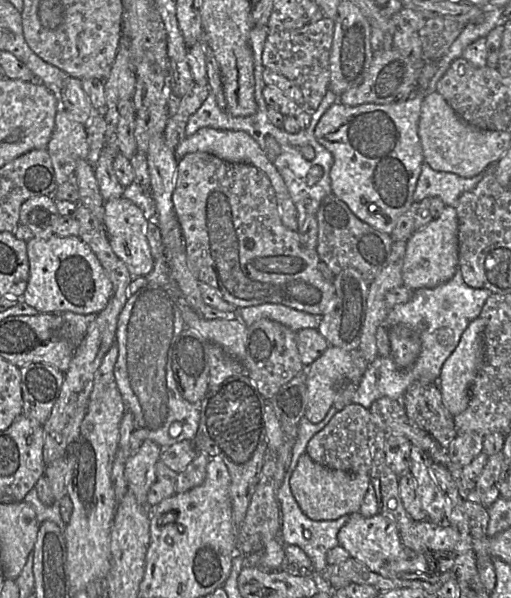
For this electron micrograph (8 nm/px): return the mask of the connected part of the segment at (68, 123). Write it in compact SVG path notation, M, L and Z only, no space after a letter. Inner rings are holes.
M60 108L55 116L55 126L47 151L58 185L74 175L78 160L87 159L89 145L85 126L64 108Z

